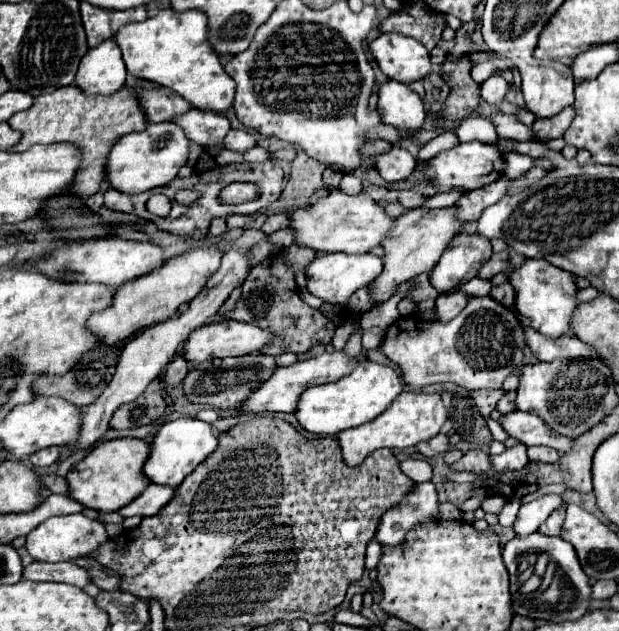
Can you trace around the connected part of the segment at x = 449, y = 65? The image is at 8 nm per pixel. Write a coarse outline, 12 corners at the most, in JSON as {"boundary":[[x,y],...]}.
{"boundary":[[468,56],[444,60],[450,94],[446,120],[464,120],[478,108],[480,86]]}

